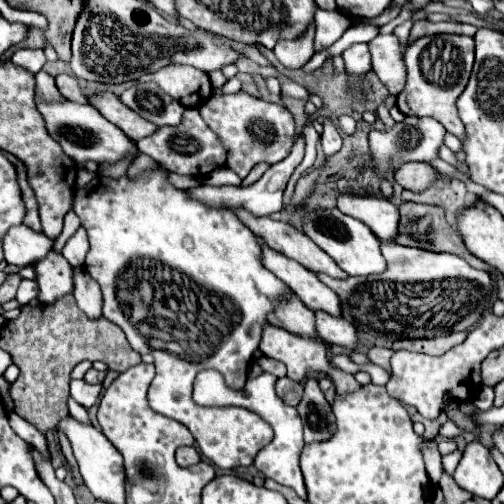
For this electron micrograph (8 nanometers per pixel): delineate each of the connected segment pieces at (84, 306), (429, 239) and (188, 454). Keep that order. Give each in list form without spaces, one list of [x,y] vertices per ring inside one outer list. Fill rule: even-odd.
[[[75,268],[74,271],[74,298],[80,306],[80,310],[88,316],[88,318],[102,318],[102,290],[96,284],[96,280],[92,280],[84,269]]]
[[[406,202],[400,206],[400,232],[396,238],[398,244],[402,246],[416,246],[416,248],[424,248],[424,250],[432,250],[432,252],[452,252],[460,258],[464,258],[470,266],[480,268],[480,270],[488,270],[488,272],[496,272],[494,268],[488,268],[486,262],[482,262],[480,258],[476,258],[474,254],[470,254],[462,242],[462,238],[456,234],[456,230],[446,222],[444,218],[444,208],[442,206],[432,206],[432,204],[414,204],[414,202]]]
[[[188,446],[188,448],[178,448],[176,450],[176,462],[180,466],[194,466],[198,464],[202,458],[200,458],[200,452],[194,448],[194,446]]]

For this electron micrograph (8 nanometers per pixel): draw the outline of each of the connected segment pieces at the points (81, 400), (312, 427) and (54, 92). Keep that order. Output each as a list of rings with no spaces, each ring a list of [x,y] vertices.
[[[72,380],[72,382],[70,382],[70,396],[72,396],[78,404],[82,404],[84,408],[90,408],[88,402],[92,400],[92,394],[94,394],[94,404],[96,404],[100,390],[102,390],[102,386],[94,386],[94,388],[92,388],[92,386],[86,384],[84,380]]]
[[[314,378],[306,380],[304,398],[296,406],[304,422],[304,442],[324,442],[336,434],[336,418],[332,414],[332,404],[326,402],[318,382]]]
[[[38,72],[36,74],[36,102],[64,102],[66,98],[58,92],[56,82],[50,74]]]

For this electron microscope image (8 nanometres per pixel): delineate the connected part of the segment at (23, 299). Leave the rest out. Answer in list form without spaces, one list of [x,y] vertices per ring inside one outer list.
[[[22,280],[20,288],[18,288],[18,294],[16,294],[16,300],[20,304],[28,304],[34,298],[38,298],[38,284],[36,284],[36,280]]]

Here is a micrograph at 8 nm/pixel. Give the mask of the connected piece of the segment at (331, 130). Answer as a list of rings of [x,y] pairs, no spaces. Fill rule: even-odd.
[[[324,118],[322,124],[324,124],[324,132],[320,136],[322,150],[324,150],[324,156],[332,156],[342,148],[342,138],[340,138],[340,132],[336,130],[336,124],[332,118]]]

